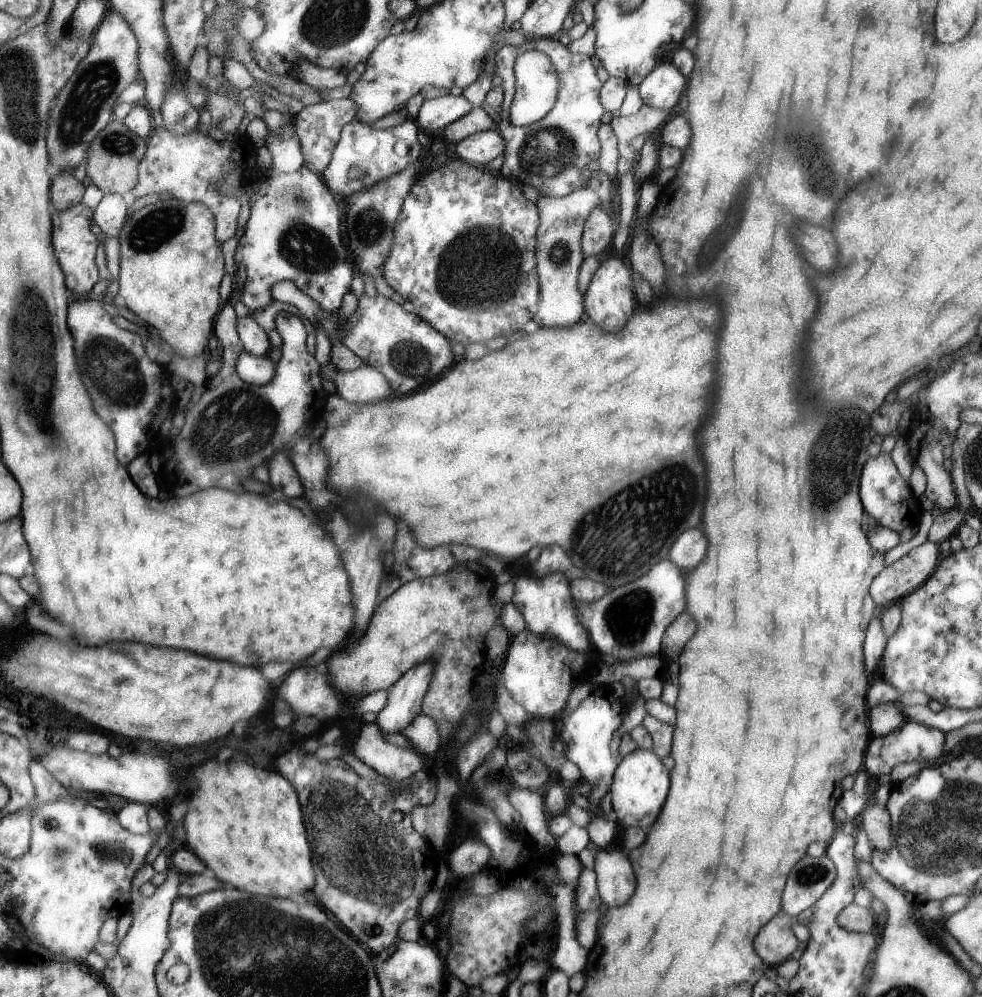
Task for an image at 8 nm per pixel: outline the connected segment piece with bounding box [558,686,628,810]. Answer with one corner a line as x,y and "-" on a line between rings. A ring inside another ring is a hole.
598,686
581,700
571,714
561,714
559,720
558,740
561,751
579,769
579,780
585,780
589,784
589,795
585,799
596,810
599,809
601,798
610,790
612,775
619,761
618,758
612,758
609,751
611,734
619,728
627,711
628,706
624,705
621,697
612,694
611,686

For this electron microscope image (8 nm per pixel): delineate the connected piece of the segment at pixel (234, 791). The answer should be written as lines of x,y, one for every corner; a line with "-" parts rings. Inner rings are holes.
215,758
209,760
209,764
205,762
197,766
185,778
183,786
189,790
189,812
184,820
188,846
211,870
217,872
219,880
233,884
239,890
247,890
249,894
275,898
291,898
315,888
317,874
313,866
313,850
307,838
303,808
295,786
285,776
275,770
251,766
247,762
221,762

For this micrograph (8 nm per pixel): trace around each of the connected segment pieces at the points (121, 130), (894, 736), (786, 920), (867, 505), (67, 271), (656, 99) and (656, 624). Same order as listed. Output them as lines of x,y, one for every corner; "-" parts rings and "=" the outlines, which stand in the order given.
112,119
108,126
92,141
87,159
87,182
94,183
106,194
133,191
139,184
139,164
148,150
148,140
130,130
124,120
=
906,721
903,726
895,728
887,736
879,736
873,742
869,742
865,750
865,771
871,776
879,777
881,774
887,774
893,766
901,762
925,762
925,764
935,764
937,758
941,756
941,746
943,746
945,734
936,727
929,727
917,722
=
781,912
753,940
753,948
757,954
761,954
761,958
765,958
765,964
770,968
781,965
798,944
796,935
792,932
793,921
793,916
=
880,451
877,456
869,458
868,465
864,467
864,473
861,473
860,496
865,513
875,519
877,525
899,534
904,529
915,527
923,513
917,497
911,493
908,484
899,475
891,456
887,452
=
83,202
63,212
53,211
52,214
55,226
53,246
63,268
67,288
70,293
86,297
91,297
93,286
99,282
99,268
95,262
95,256
97,256
100,239
94,234
93,214
94,210
85,206
=
667,60
656,66
637,88
643,105
669,110
679,100
685,88
685,78
=
665,560
665,562
659,562
657,566
653,566
653,570
649,570
649,574
643,574
641,578
635,578
625,585
609,590
595,602
589,602
589,604
576,603
575,614
588,630
592,651
601,655
610,655
616,661
659,655
663,632
685,608
683,586
685,586
685,580
681,576
681,570
675,564
671,564
669,560

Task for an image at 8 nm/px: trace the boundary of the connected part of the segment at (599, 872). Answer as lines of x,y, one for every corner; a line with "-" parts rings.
610,847
594,851
593,871
600,902
608,908
625,904
635,890
635,876
623,848

